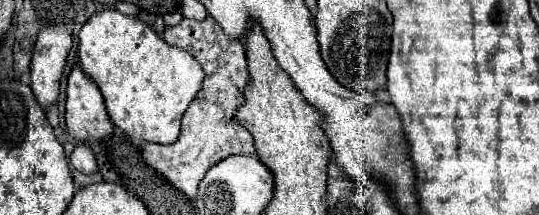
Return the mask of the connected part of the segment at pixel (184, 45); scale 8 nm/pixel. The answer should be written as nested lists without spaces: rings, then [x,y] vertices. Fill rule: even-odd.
[[[207,17],[205,21],[183,19],[179,25],[167,27],[163,39],[169,45],[191,53],[201,63],[205,71],[205,81],[195,101],[183,115],[179,139],[171,145],[143,143],[141,159],[157,175],[169,179],[169,183],[177,191],[185,193],[187,199],[195,199],[197,185],[205,177],[207,169],[213,167],[213,163],[219,163],[221,159],[237,153],[255,155],[253,137],[237,119],[237,109],[243,105],[243,91],[249,85],[251,77],[247,71],[245,47],[241,45],[241,41],[231,41],[229,37],[225,37],[223,29],[211,17]]]

